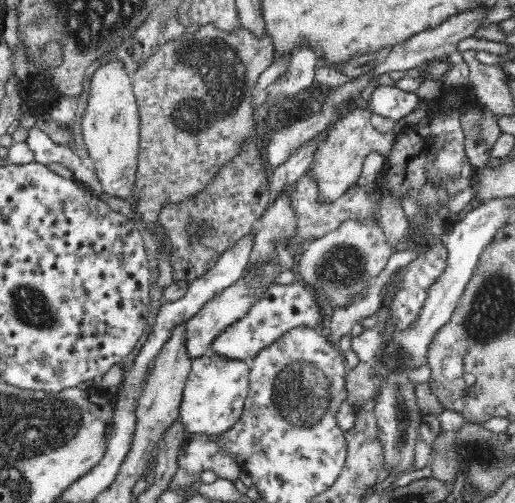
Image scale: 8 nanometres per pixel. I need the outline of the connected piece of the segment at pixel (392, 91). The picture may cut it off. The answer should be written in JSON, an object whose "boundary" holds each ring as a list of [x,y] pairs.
{"boundary":[[[380,85],[368,100],[368,109],[374,115],[398,122],[417,108],[420,99],[415,93],[406,93],[395,86]]]}

